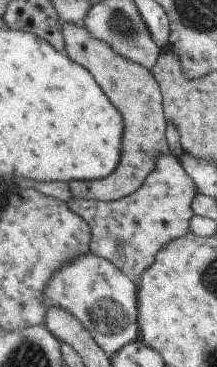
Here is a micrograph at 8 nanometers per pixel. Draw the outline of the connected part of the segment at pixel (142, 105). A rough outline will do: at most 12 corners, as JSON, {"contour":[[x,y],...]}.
{"contour":[[65,22],[69,56],[125,117],[121,165],[70,182],[76,199],[136,194],[174,155],[153,70],[84,23]]}

